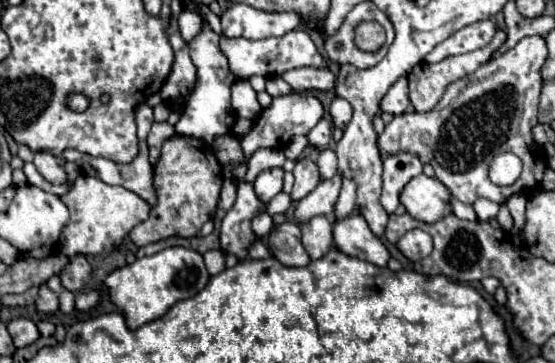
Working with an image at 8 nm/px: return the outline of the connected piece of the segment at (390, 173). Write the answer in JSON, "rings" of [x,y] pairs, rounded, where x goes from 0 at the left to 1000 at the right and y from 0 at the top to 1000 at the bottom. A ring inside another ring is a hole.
{"rings":[[[708,421],[690,438],[690,526],[686,565],[705,592],[719,565],[723,515],[748,482],[762,477],[762,449],[744,421]]]}

